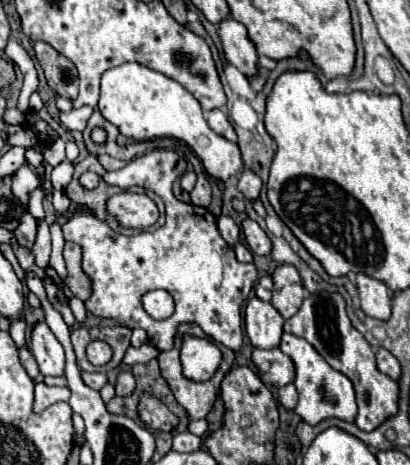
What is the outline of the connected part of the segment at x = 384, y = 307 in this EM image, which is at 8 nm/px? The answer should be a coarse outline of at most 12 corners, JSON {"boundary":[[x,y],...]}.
{"boundary":[[364,273],[356,287],[368,317],[390,319],[390,291]]}

